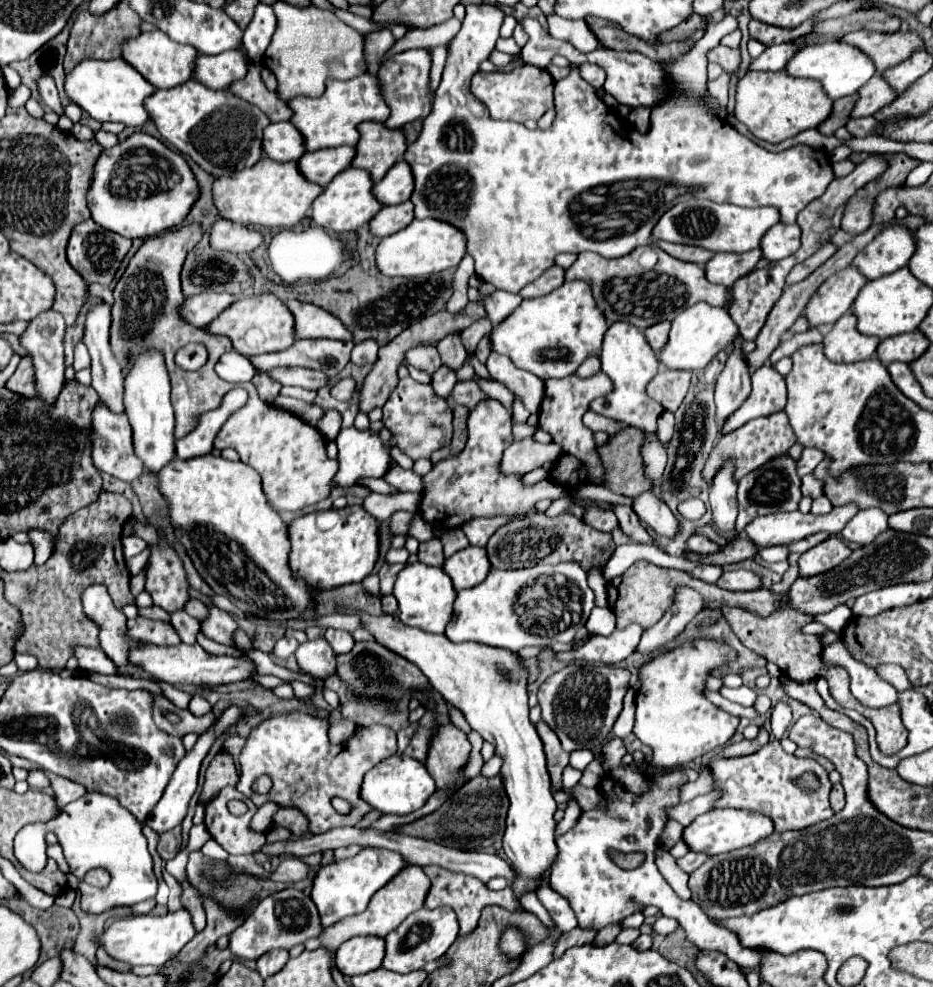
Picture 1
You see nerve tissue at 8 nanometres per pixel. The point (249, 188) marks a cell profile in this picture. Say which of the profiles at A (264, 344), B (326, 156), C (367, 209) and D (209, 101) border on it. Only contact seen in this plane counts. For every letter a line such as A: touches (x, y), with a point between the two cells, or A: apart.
A: apart
B: touches (306, 178)
C: touches (314, 200)
D: touches (241, 169)

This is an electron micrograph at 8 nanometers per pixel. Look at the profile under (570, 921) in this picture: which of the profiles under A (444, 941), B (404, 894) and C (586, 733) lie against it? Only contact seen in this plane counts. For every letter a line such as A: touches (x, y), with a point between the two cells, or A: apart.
A: apart
B: apart
C: apart

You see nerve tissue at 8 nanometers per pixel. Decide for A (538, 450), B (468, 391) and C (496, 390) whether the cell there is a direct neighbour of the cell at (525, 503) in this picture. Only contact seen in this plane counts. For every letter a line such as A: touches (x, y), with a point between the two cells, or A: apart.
A: touches (501, 461)
B: touches (478, 403)
C: touches (502, 405)

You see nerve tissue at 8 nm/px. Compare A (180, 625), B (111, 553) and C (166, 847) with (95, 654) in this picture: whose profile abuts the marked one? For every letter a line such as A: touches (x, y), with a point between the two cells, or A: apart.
A: apart
B: touches (82, 645)
C: apart

